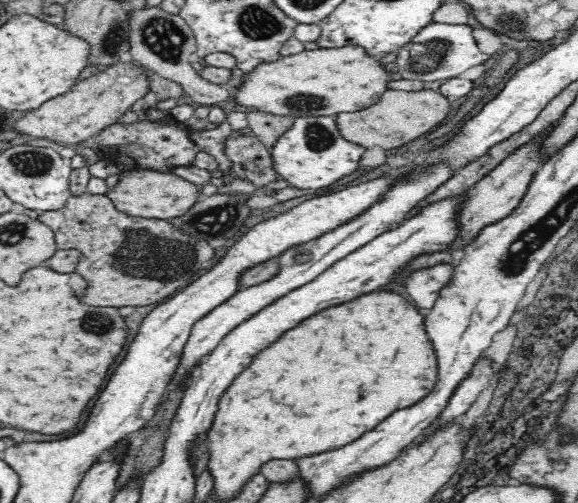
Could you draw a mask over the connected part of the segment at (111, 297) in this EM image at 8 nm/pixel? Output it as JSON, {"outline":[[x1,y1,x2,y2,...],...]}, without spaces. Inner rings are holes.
{"outline":[[72,194,63,208,39,212,36,220,51,228,58,249,79,250,81,257,75,273,87,283,79,301,92,307,155,304,177,288,189,285,191,276,216,254,208,241,185,235,167,219,140,218,119,212,104,194]]}

